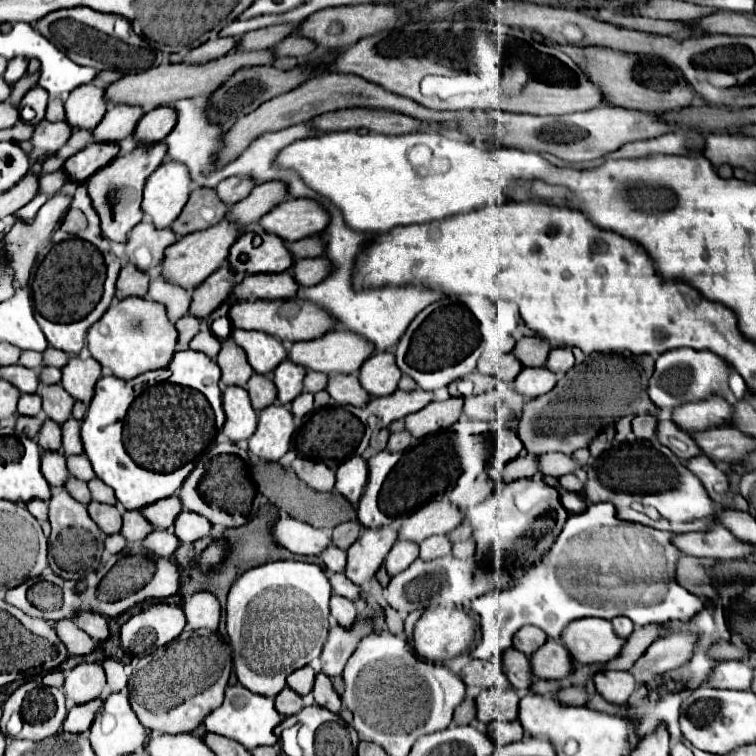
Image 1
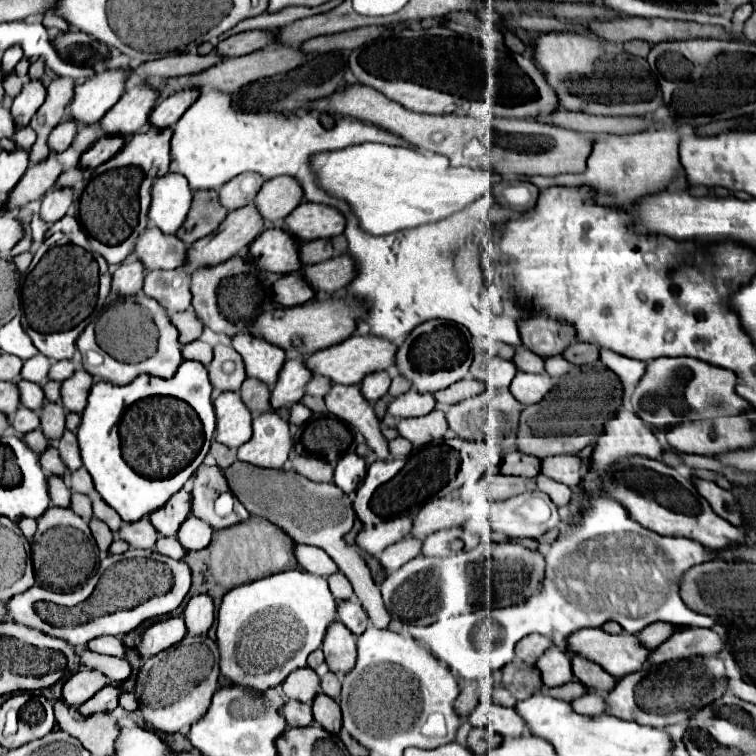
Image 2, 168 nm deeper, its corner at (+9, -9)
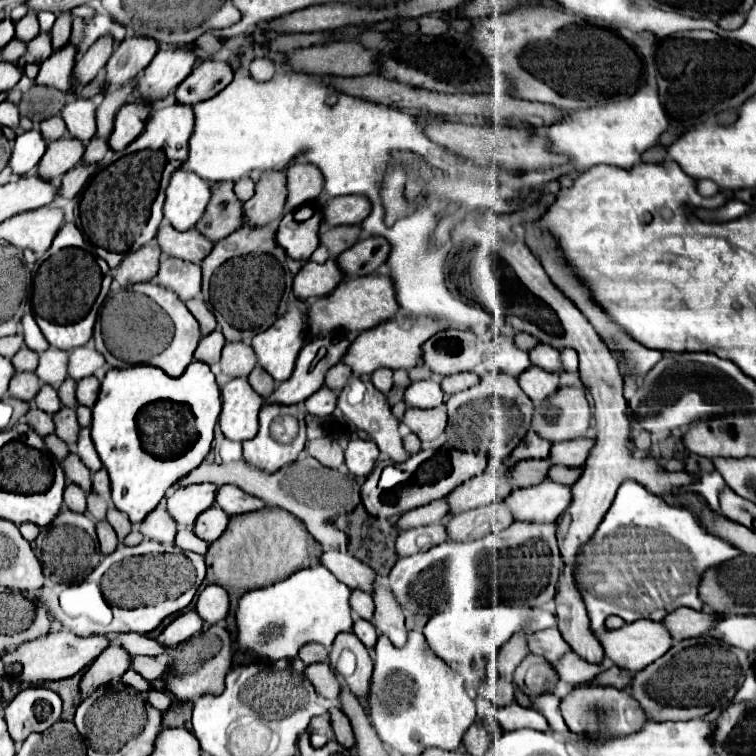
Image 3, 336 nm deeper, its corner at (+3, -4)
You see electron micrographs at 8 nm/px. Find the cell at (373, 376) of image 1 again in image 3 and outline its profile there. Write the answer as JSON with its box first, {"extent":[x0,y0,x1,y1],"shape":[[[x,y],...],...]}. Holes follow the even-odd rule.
{"extent":[371,368,393,392],"shape":[[[379,368],[379,370],[375,370],[375,372],[371,374],[371,382],[373,382],[373,386],[375,386],[377,390],[389,392],[391,386],[393,386],[393,370],[389,370],[389,368]]]}

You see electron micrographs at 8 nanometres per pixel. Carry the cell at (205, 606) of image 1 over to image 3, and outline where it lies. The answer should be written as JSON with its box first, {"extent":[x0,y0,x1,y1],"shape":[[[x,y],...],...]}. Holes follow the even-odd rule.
{"extent":[195,584,229,624],"shape":[[[211,584],[199,594],[195,608],[197,608],[197,614],[207,624],[217,624],[217,622],[225,620],[225,616],[229,612],[229,594],[221,586]]]}

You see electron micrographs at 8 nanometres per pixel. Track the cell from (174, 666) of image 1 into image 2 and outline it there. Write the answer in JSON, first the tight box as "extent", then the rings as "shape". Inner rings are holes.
{"extent":[135,637,219,733],"shape":[[[185,637],[181,643],[147,659],[135,683],[135,689],[141,689],[139,707],[143,711],[145,723],[161,733],[179,733],[183,727],[191,727],[193,723],[197,723],[207,713],[211,697],[217,691],[217,687],[219,687],[219,657],[217,645],[209,637]]]}

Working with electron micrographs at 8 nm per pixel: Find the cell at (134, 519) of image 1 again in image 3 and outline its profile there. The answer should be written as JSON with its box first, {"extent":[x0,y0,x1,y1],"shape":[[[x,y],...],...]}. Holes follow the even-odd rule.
{"extent":[139,498,177,544],"shape":[[[165,498],[161,500],[159,508],[155,508],[155,512],[151,512],[151,516],[147,516],[147,520],[143,520],[139,524],[139,532],[149,538],[149,540],[157,540],[163,544],[175,544],[175,532],[177,532],[177,524],[171,518],[171,514],[167,512],[165,506]]]}

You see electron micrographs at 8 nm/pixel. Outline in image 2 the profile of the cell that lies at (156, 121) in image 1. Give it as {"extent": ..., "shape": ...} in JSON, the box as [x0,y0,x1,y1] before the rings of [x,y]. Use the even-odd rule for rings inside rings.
{"extent":[149,89,197,129],"shape":[[[191,89],[169,95],[163,103],[159,103],[151,111],[151,115],[149,115],[151,127],[155,127],[155,129],[173,127],[179,121],[179,117],[185,113],[185,109],[195,101],[195,97],[197,97],[197,93],[191,91]]]}

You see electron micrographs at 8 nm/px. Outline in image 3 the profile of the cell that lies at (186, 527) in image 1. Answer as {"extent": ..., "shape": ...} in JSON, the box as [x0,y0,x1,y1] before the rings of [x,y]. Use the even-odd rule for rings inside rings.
{"extent":[195,506,229,544],"shape":[[[213,506],[213,508],[205,510],[205,512],[197,518],[197,522],[195,522],[195,534],[211,544],[211,542],[215,542],[215,540],[225,532],[227,522],[229,522],[227,512],[223,512],[221,508]]]}

